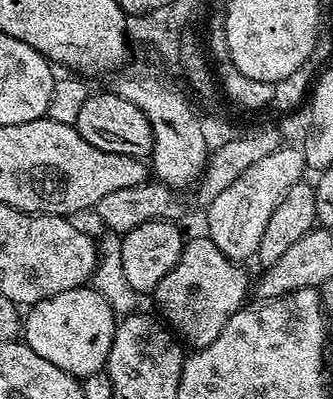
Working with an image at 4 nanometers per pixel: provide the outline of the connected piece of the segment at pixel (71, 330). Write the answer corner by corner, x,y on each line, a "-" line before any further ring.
72,289
28,306
23,317
23,340
35,355
43,355
43,359
55,363
59,371
67,371
80,379
106,368
118,320
118,314
99,290

